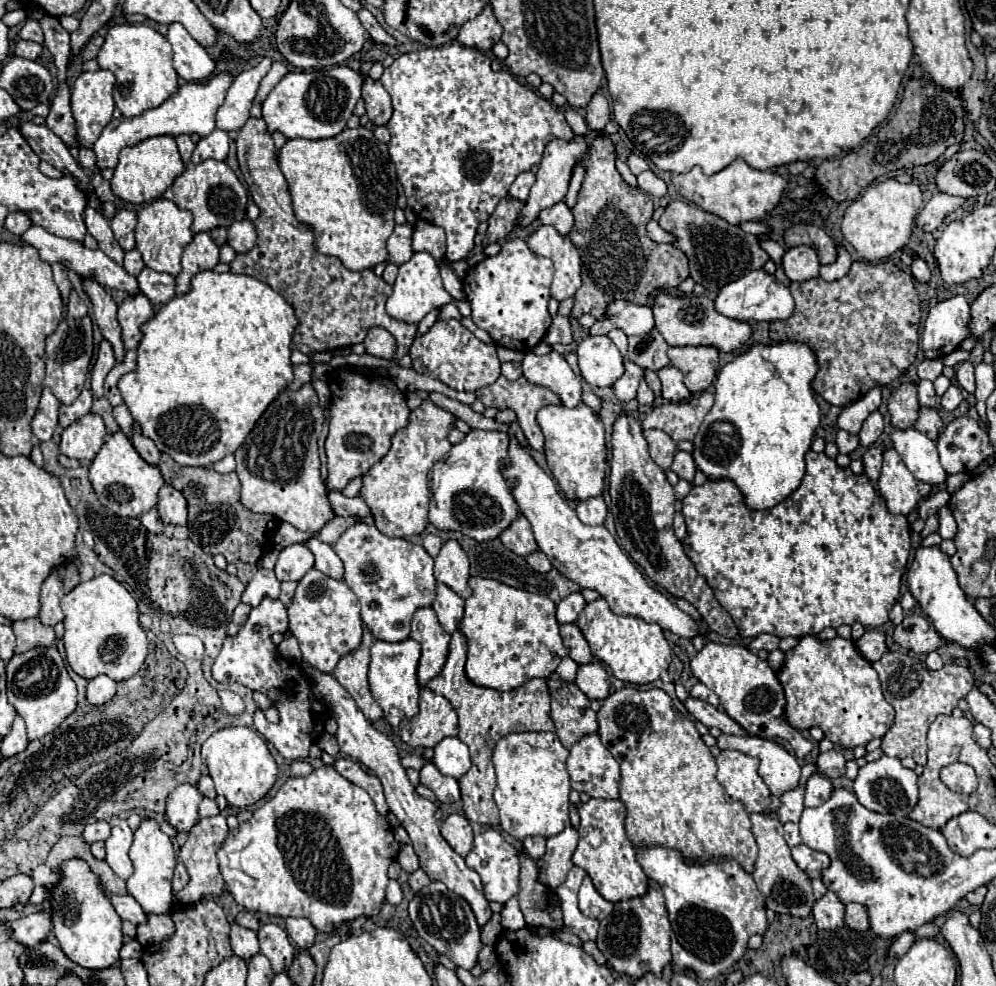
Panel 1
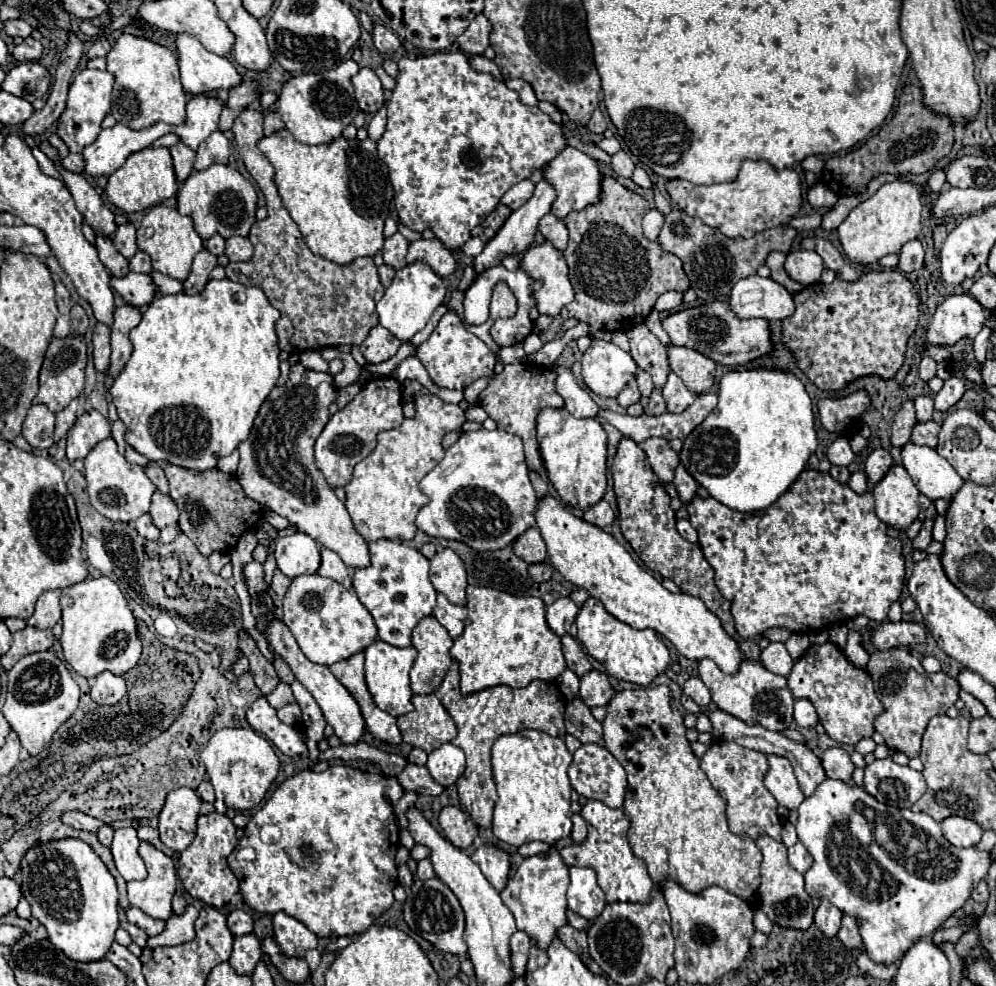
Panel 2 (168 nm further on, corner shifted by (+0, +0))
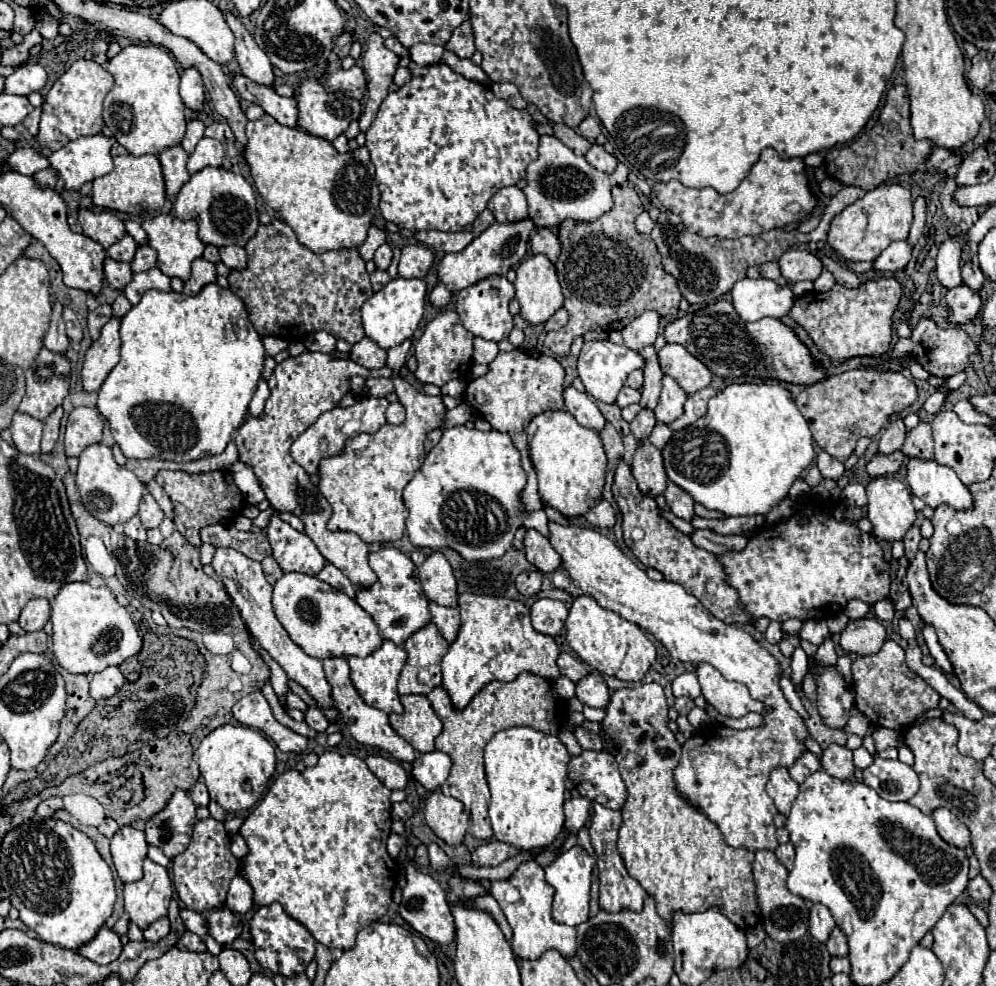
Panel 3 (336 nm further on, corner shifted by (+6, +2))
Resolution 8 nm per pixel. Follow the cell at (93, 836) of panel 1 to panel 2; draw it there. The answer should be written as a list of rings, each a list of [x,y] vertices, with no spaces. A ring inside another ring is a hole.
[[[67,811],[67,813],[63,813],[63,815],[61,815],[61,823],[71,825],[71,827],[75,827],[75,829],[87,829],[87,831],[93,831],[93,833],[95,833],[101,825],[105,825],[103,821],[99,821],[99,819],[91,817],[91,815],[85,815],[85,813],[81,813],[81,811]]]

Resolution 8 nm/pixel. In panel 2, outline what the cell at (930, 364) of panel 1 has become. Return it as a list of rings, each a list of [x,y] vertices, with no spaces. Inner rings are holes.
[[[923,357],[921,365],[919,365],[919,377],[923,381],[929,381],[935,377],[935,371],[937,371],[937,363],[931,357]]]

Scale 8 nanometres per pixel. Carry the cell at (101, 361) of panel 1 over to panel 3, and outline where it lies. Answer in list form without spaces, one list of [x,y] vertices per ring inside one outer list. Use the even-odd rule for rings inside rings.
[[[99,305],[95,311],[89,313],[89,317],[87,317],[87,329],[89,329],[93,341],[97,341],[97,337],[101,335],[101,327],[109,319],[111,319],[111,307],[109,305]]]

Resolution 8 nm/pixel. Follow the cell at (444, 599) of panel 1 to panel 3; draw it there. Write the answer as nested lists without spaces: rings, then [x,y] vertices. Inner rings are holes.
[[[429,603],[429,611],[431,611],[431,623],[437,625],[437,629],[441,631],[441,635],[447,639],[447,643],[453,643],[459,631],[459,609],[457,607],[443,607],[437,603]]]

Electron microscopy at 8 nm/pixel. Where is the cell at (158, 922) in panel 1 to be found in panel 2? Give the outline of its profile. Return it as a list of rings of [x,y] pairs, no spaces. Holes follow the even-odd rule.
[[[187,905],[183,915],[171,915],[167,919],[167,927],[161,935],[151,937],[149,939],[149,947],[155,949],[157,945],[165,945],[165,947],[173,947],[173,945],[181,945],[187,943],[191,939],[195,939],[195,919],[197,919],[197,909],[193,905]]]

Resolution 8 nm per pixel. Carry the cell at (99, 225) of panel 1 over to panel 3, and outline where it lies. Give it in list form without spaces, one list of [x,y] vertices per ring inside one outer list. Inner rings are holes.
[[[111,257],[105,259],[105,279],[109,281],[109,285],[117,291],[121,291],[129,281],[131,281],[133,273],[129,263],[121,263],[121,261],[113,261]]]

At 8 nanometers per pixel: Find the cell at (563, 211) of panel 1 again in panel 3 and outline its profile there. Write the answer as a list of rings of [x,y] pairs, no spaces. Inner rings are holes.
[[[539,227],[537,233],[531,237],[531,251],[547,255],[555,263],[557,257],[559,257],[559,239],[557,239],[557,235],[547,227]]]

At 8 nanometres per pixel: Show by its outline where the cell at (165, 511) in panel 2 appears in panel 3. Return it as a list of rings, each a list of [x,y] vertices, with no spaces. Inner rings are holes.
[[[145,491],[143,499],[141,499],[141,507],[139,507],[139,519],[145,525],[145,529],[153,529],[159,527],[161,521],[165,519],[161,507],[157,505],[157,501],[151,497],[151,493]]]

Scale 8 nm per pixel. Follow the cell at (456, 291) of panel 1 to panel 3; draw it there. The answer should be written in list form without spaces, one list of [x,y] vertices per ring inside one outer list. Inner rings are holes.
[[[475,337],[473,348],[472,359],[477,365],[489,365],[499,353],[498,344],[495,341],[488,341],[481,337]]]

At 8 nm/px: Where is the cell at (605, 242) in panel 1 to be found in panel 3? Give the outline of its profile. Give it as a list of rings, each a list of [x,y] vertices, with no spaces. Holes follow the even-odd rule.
[[[613,187],[613,209],[593,223],[577,219],[565,219],[559,225],[561,255],[555,263],[559,283],[565,295],[565,309],[569,323],[557,331],[549,331],[545,347],[555,355],[569,355],[569,347],[575,337],[583,337],[587,331],[623,329],[647,309],[659,315],[675,315],[679,311],[681,291],[673,275],[663,269],[661,255],[649,235],[641,235],[635,229],[635,217],[643,213],[641,197],[631,187]]]

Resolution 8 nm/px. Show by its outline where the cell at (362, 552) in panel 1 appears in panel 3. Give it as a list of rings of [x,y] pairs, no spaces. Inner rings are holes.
[[[381,547],[379,551],[369,553],[369,565],[377,575],[377,583],[359,589],[355,601],[373,617],[383,639],[389,639],[395,645],[403,645],[405,639],[409,639],[417,629],[431,621],[427,609],[429,599],[425,597],[419,579],[413,577],[415,563],[411,561],[409,555],[395,547]]]

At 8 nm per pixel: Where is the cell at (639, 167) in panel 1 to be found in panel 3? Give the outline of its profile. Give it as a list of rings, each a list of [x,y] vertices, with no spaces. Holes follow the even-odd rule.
[[[593,145],[591,149],[589,149],[589,153],[585,155],[585,159],[595,167],[595,169],[599,169],[599,171],[603,171],[603,173],[613,173],[615,169],[617,169],[617,157],[615,155],[611,155],[611,153],[607,153],[601,145]]]

